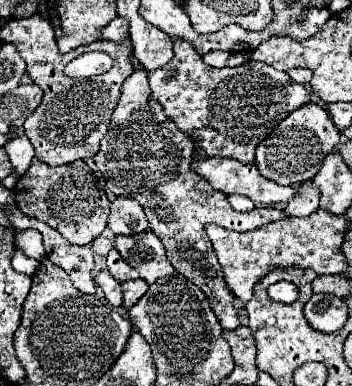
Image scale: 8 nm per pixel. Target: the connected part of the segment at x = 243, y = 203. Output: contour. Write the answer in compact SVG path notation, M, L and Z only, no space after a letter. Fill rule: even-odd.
M229 195L229 203L237 211L251 211L251 209L255 209L255 205L247 197L243 197L243 195Z

